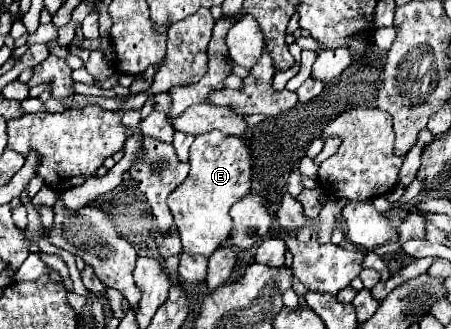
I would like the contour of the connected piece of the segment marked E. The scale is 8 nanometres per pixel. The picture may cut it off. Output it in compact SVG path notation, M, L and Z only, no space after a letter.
M206 132L194 138L190 146L190 174L184 184L168 196L168 208L182 238L186 254L212 256L232 230L230 208L250 192L250 152L238 136L224 136L220 132Z

